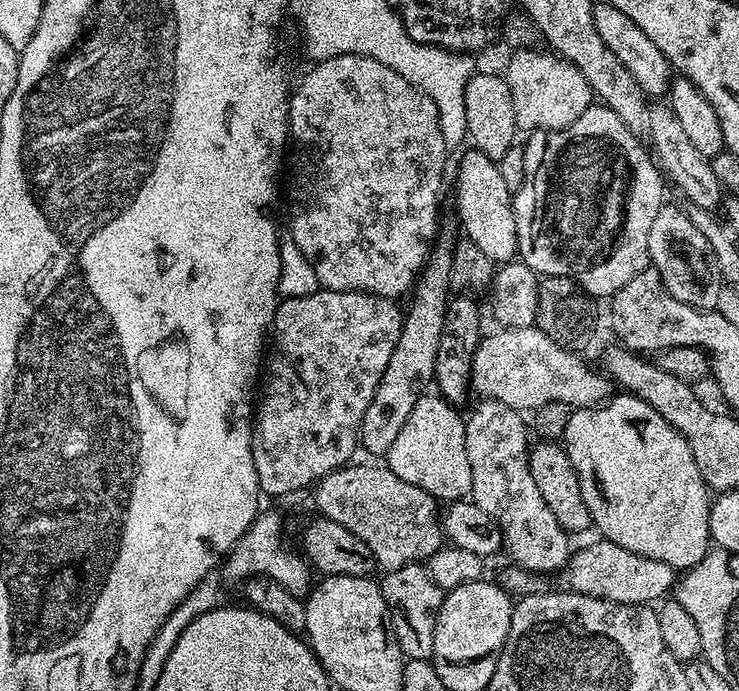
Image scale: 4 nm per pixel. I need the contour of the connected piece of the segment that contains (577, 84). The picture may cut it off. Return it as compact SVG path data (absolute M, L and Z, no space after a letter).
M531 48L513 51L508 60L508 69L503 69L502 75L510 86L510 98L514 98L517 129L536 132L539 128L548 128L547 131L553 133L582 118L585 110L592 107L594 97L592 87L573 64L551 51L540 51Z

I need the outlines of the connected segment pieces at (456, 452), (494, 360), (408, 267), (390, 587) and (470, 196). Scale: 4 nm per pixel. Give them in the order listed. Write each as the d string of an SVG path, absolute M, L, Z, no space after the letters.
M425 394L406 418L406 426L394 438L394 446L390 446L386 457L386 466L402 482L410 482L422 490L426 490L440 502L451 502L465 499L472 490L472 475L470 474L470 458L468 457L468 434L466 420L459 416L457 409L447 400L436 394Z
M532 325L530 327L524 328L502 328L497 330L498 332L488 336L485 335L479 344L479 346L475 350L475 356L472 359L472 368L471 368L471 380L472 380L472 387L471 389L476 393L479 393L478 396L482 397L483 399L491 399L502 402L504 405L510 406L512 409L519 411L519 412L535 412L537 409L541 408L542 406L546 405L547 402L566 402L568 405L572 406L573 408L595 408L600 403L605 403L613 393L614 386L611 380L603 374L599 372L595 367L594 369L590 368L587 364L589 364L582 356L578 355L577 353L566 351L564 347L558 346L553 339L550 339L543 334L540 328Z
M335 56L313 63L311 67L301 78L300 85L291 89L288 101L290 160L292 156L292 181L288 184L288 212L292 215L288 220L292 227L291 243L296 244L300 253L311 262L321 289L329 293L363 292L369 297L385 296L388 300L396 300L399 296L407 297L424 266L426 253L436 239L436 195L444 184L444 163L450 156L450 149L443 141L440 129L439 110L430 97L421 93L406 78L402 78L401 74L395 73L390 66L382 66L382 62L369 56Z
M423 563L407 564L393 572L384 572L379 581L382 598L388 607L388 620L402 654L408 660L431 661L434 650L436 616L445 598L439 585L432 580Z
M468 150L468 153L460 160L460 169L456 172L456 209L455 215L458 217L459 227L463 235L486 254L494 262L515 261L518 256L518 231L516 232L516 212L512 209L514 194L506 190L506 185L502 183L502 174L497 161L486 158L486 154L475 150Z

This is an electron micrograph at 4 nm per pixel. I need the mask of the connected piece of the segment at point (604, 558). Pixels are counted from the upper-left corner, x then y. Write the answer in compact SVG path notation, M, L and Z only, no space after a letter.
M596 538L593 544L588 544L585 548L577 547L563 567L562 575L563 587L567 591L628 605L657 603L673 589L676 581L676 570L668 563L634 554L603 538Z

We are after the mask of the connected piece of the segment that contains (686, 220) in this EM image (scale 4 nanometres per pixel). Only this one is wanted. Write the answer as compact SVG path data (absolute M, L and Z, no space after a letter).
M665 206L658 210L658 218L654 218L654 226L650 226L650 242L648 258L651 267L662 278L666 290L678 298L678 302L686 302L686 306L694 306L703 312L719 309L721 274L714 250L705 235L694 226L683 207Z

